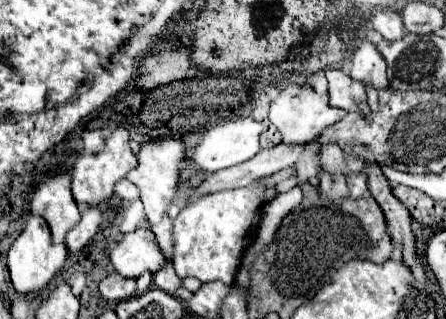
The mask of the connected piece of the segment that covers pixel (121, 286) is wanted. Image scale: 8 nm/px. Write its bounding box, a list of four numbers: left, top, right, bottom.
[99,272,137,302]

